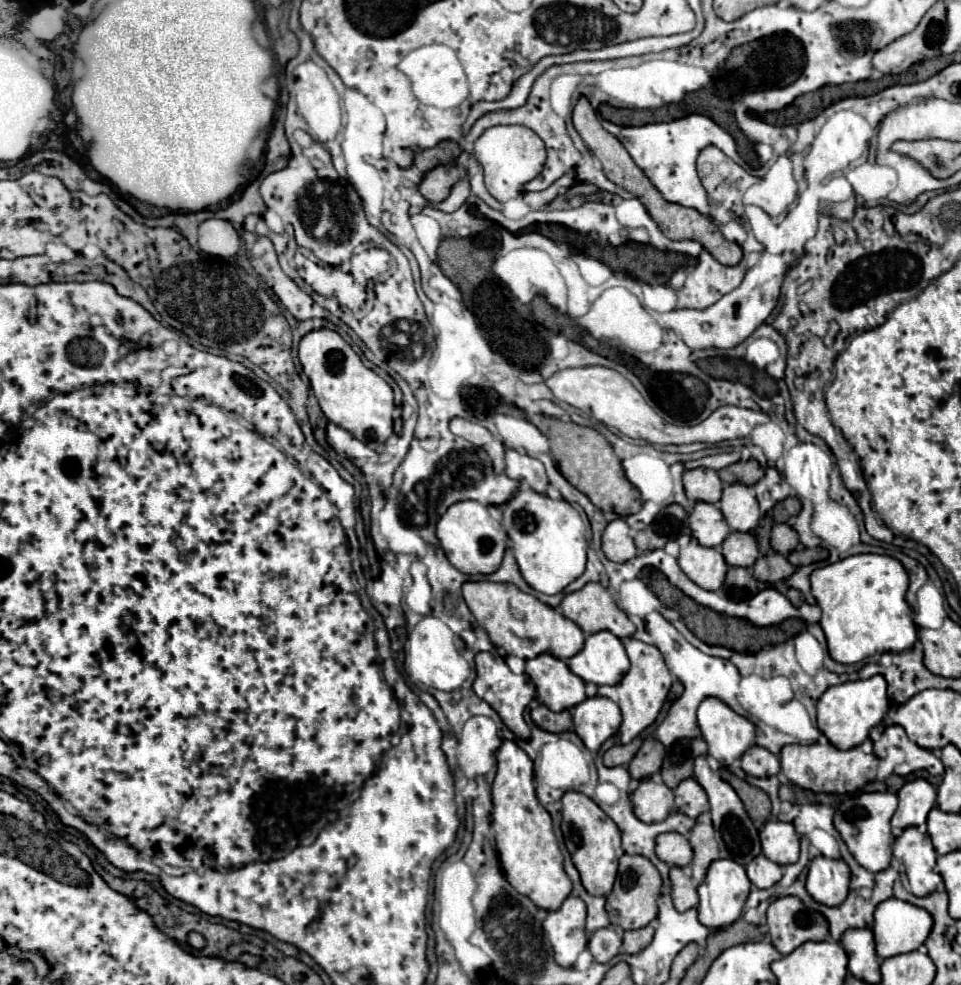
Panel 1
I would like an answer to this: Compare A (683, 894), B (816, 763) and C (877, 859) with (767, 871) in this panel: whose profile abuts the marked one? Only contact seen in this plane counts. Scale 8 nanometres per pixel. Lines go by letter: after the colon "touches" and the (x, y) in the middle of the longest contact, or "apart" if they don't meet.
A: apart
B: apart
C: apart

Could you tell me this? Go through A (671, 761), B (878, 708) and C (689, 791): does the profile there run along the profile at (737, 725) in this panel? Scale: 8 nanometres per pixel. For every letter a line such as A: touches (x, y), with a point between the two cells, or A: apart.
A: touches (706, 743)
B: apart
C: apart

